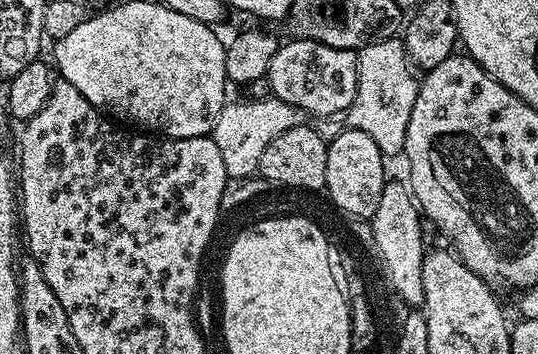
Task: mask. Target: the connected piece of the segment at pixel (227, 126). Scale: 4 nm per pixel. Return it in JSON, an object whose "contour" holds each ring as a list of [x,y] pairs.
{"contour":[[[267,95],[245,100],[227,100],[212,130],[216,148],[224,158],[224,171],[227,178],[255,176],[260,155],[264,155],[264,147],[268,147],[268,143],[272,143],[276,135],[284,135],[284,131],[301,125],[304,121],[302,110],[284,103],[279,97]]]}

